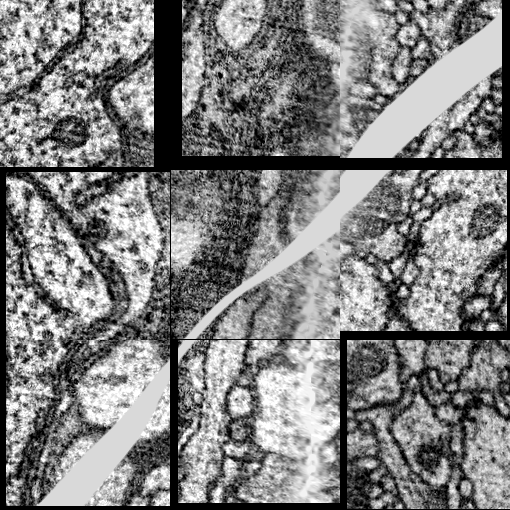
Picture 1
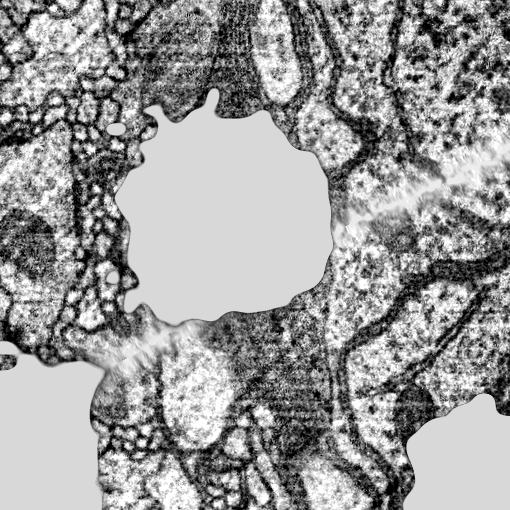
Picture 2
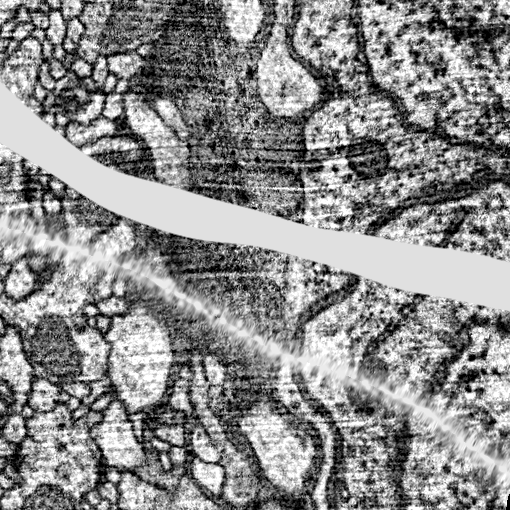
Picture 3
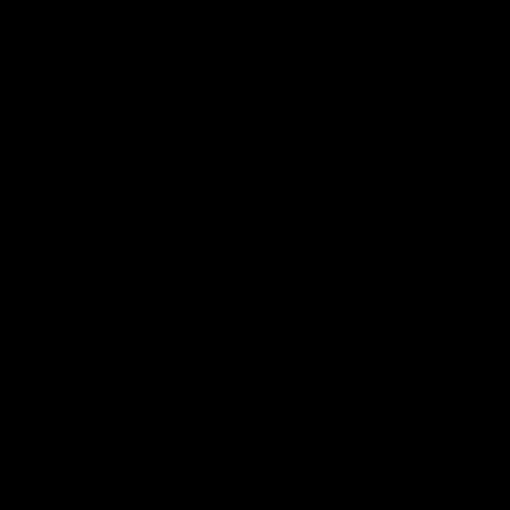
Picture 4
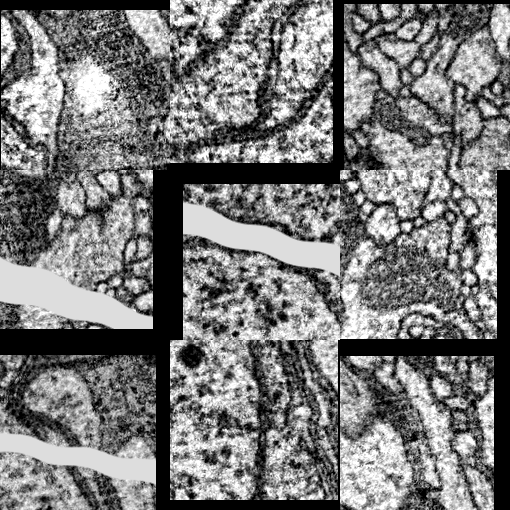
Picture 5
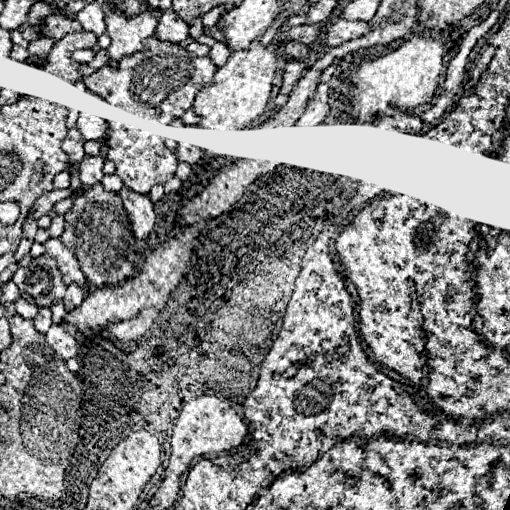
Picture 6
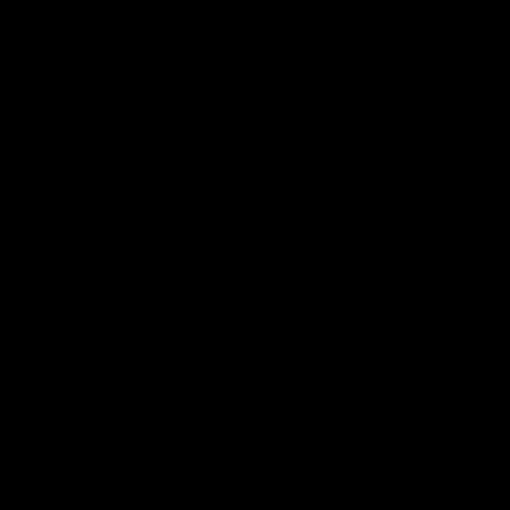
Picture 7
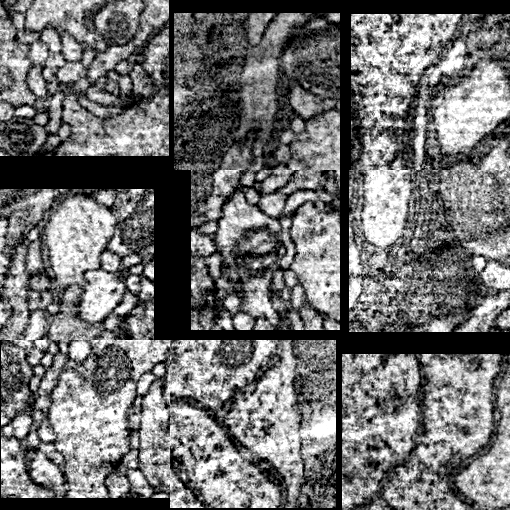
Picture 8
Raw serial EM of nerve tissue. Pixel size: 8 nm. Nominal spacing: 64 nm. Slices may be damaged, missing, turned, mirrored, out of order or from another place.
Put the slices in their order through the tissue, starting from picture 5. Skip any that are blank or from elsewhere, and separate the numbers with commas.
5, 1, 8, 6, 3, 2

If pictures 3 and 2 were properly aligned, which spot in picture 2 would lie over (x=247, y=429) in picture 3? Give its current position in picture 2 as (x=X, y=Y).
(x=301, y=473)

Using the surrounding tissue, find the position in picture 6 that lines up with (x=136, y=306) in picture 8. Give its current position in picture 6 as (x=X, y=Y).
(x=214, y=2)

